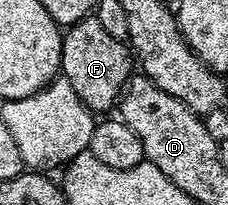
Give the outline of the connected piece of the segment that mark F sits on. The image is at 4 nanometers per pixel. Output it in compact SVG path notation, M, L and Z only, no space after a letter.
M90 16L68 27L61 39L60 73L70 82L82 104L92 112L114 109L126 82L131 77L129 70L131 50L120 38L107 36L103 24L96 16Z

